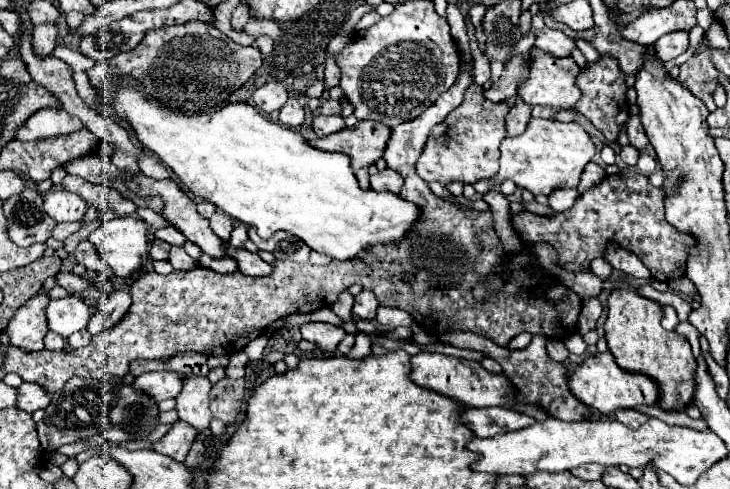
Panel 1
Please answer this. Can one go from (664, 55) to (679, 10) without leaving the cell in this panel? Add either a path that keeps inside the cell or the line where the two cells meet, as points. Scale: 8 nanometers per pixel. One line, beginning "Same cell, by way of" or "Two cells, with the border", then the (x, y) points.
Two cells, with the border (651, 48), (654, 46), (654, 43), (656, 43), (656, 41), (660, 39), (660, 37), (663, 37), (668, 33), (673, 33), (676, 31), (688, 32)

